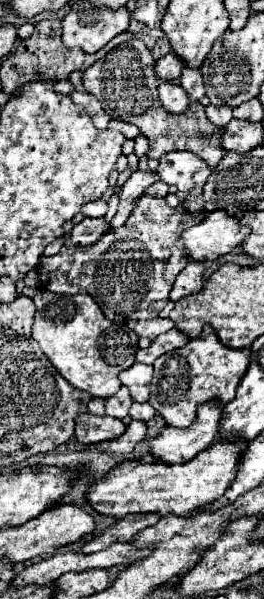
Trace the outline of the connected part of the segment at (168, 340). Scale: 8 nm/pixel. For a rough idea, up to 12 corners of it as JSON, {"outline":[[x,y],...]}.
{"outline":[[178,328],[158,336],[136,362],[152,364],[158,356],[186,346],[188,336]]}

